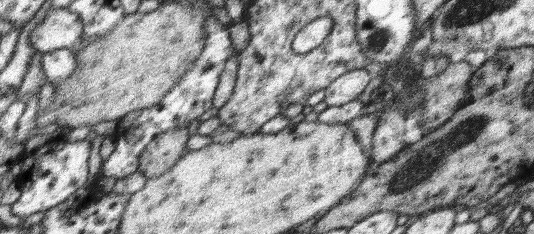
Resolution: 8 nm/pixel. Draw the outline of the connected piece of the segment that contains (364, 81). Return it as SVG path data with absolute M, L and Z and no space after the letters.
M364 68L351 70L335 80L325 89L324 102L328 107L342 106L358 99L371 82L370 74Z

